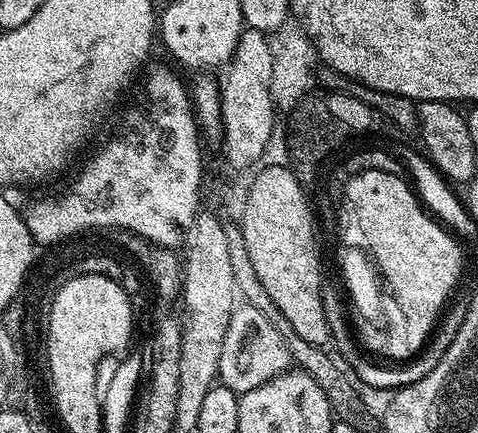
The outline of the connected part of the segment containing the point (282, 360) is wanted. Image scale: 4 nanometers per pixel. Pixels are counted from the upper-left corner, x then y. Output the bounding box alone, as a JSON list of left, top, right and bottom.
[217,305,291,396]

